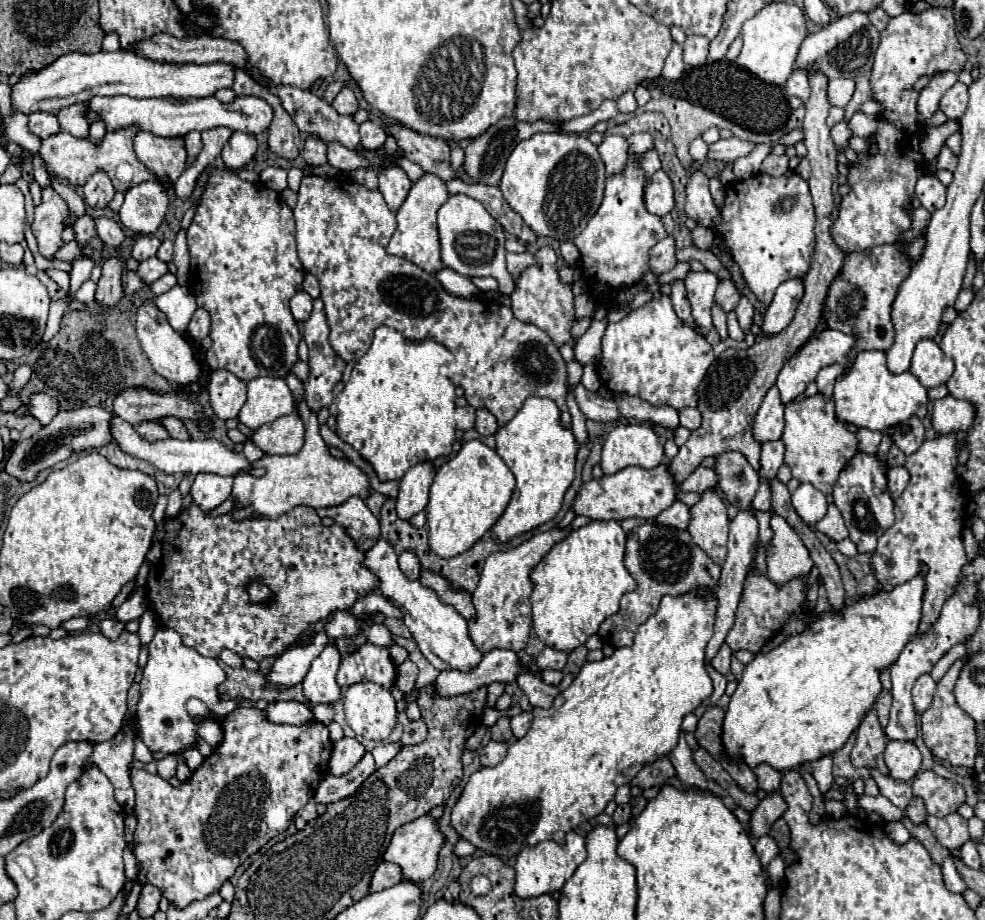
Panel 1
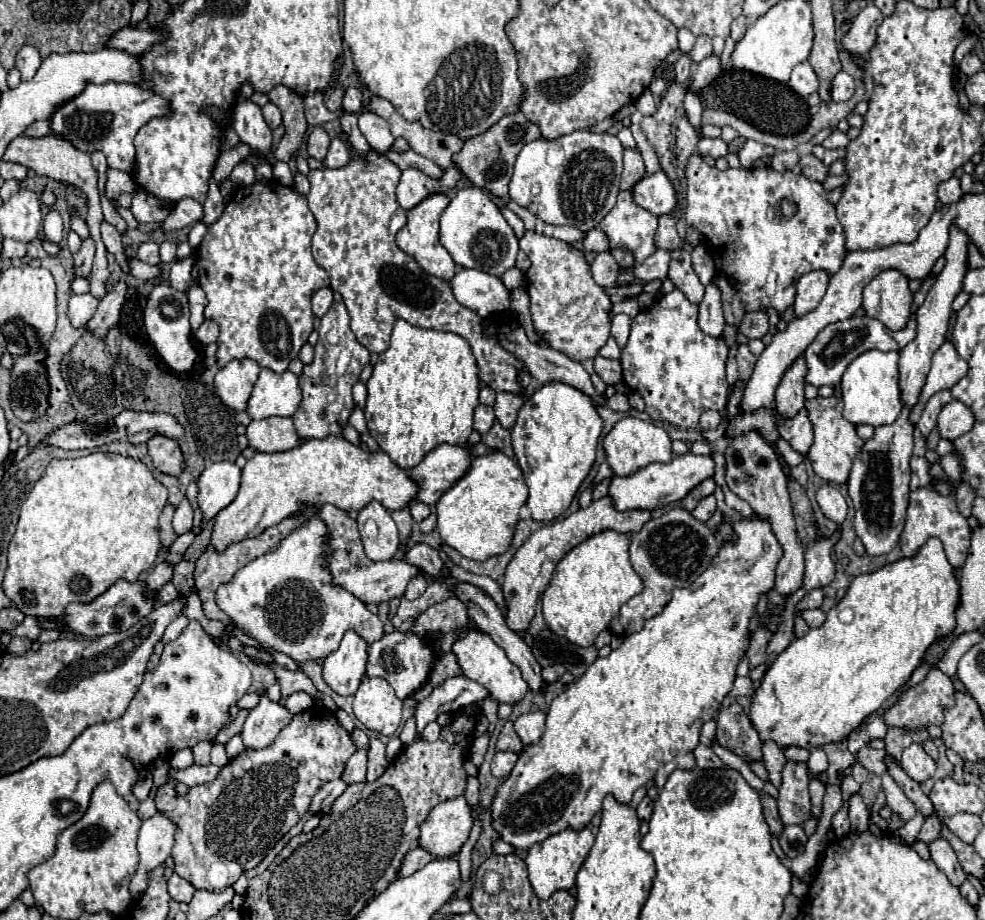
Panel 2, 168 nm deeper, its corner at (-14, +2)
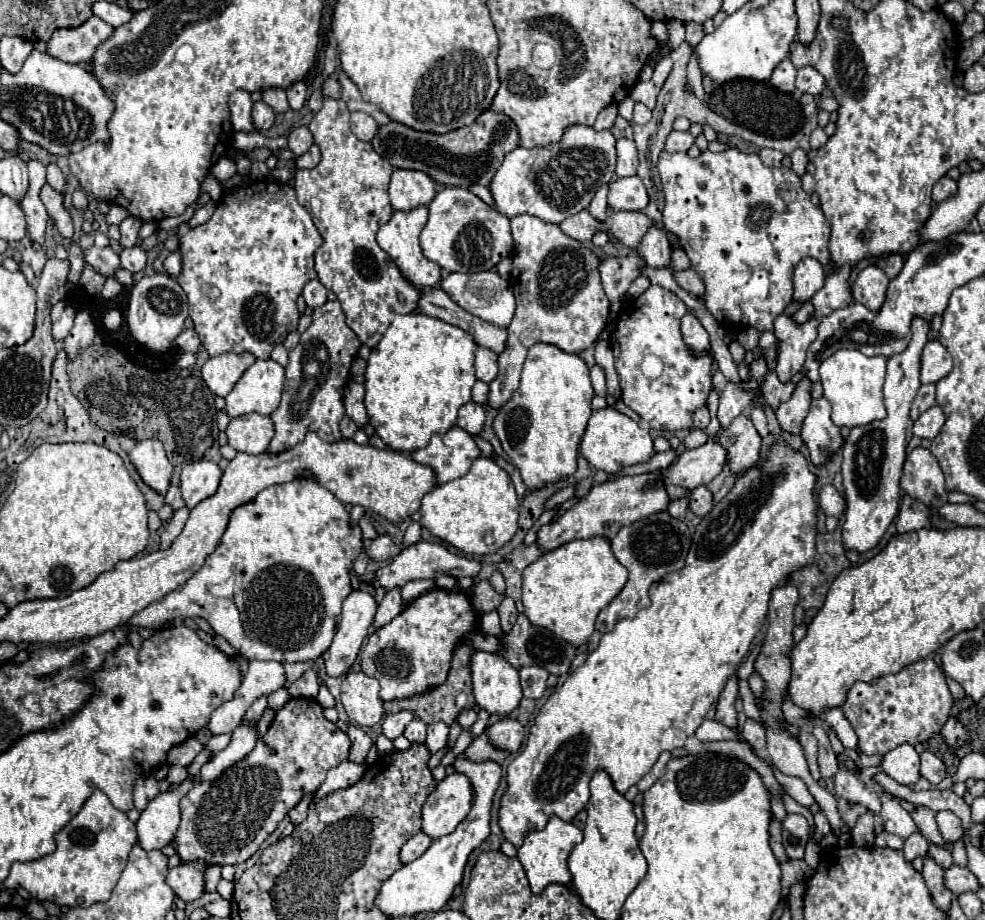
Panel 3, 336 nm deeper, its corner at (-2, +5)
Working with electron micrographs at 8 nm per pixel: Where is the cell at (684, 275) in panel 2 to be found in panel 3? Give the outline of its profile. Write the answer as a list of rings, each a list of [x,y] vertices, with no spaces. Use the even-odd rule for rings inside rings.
[[[656,224],[650,226],[650,232],[646,232],[646,236],[642,238],[642,244],[638,244],[636,248],[638,256],[644,258],[644,262],[648,266],[668,266],[670,268],[670,244],[666,238],[666,232],[662,228],[658,228]]]

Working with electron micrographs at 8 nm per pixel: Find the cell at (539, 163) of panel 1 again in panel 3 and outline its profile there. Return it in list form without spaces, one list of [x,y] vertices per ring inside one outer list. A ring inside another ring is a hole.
[[[570,126],[560,142],[544,146],[544,148],[516,148],[510,154],[506,154],[502,166],[498,168],[496,176],[492,178],[490,192],[494,198],[494,208],[498,214],[506,218],[514,218],[520,214],[538,216],[544,222],[560,224],[564,218],[578,214],[580,210],[586,210],[590,200],[594,198],[596,190],[602,184],[608,184],[614,178],[616,170],[616,138],[610,130],[594,130],[588,126]]]

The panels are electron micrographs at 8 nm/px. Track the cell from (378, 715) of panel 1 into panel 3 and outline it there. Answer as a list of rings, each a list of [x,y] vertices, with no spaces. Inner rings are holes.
[[[348,672],[342,680],[340,700],[348,718],[358,726],[374,726],[382,720],[382,698],[378,696],[380,684],[364,672]]]

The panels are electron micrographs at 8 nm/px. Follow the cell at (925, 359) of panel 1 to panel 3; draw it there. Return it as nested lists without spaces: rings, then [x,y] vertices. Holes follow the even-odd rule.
[[[930,340],[922,350],[920,382],[938,382],[950,370],[952,370],[952,356],[938,340]]]

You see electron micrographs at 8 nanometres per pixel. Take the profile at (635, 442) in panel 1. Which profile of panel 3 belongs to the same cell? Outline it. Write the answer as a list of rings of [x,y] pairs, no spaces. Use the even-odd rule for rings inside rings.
[[[602,408],[598,412],[594,412],[588,420],[588,428],[580,440],[580,454],[598,470],[616,474],[626,466],[632,464],[640,464],[640,462],[648,462],[654,454],[654,446],[652,446],[652,438],[650,434],[638,426],[638,422],[634,422],[632,418],[628,418],[626,414],[614,410],[614,408]]]

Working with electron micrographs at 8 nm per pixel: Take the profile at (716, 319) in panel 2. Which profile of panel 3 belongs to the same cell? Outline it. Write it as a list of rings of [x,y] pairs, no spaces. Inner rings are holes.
[[[690,312],[682,318],[680,322],[682,328],[682,338],[686,342],[686,346],[692,350],[692,356],[702,356],[702,352],[710,350],[710,338],[708,332],[704,330],[704,326],[698,322],[696,316],[692,316]]]

